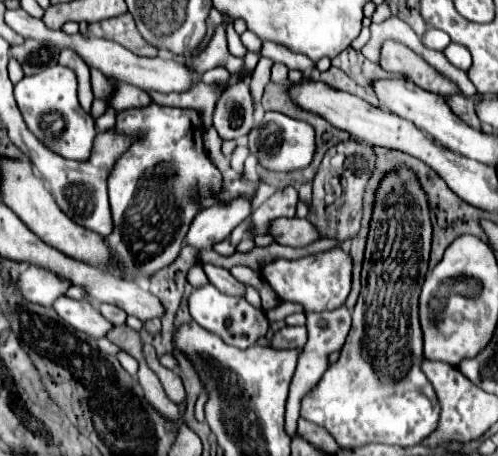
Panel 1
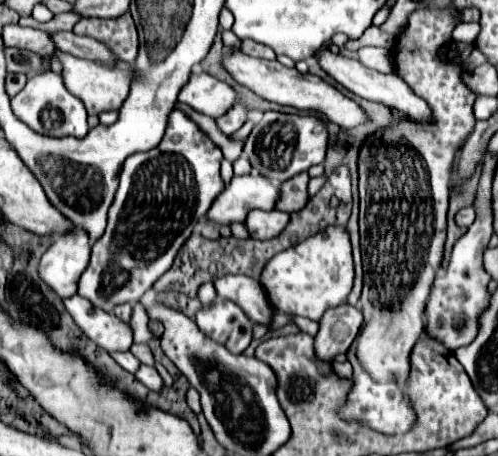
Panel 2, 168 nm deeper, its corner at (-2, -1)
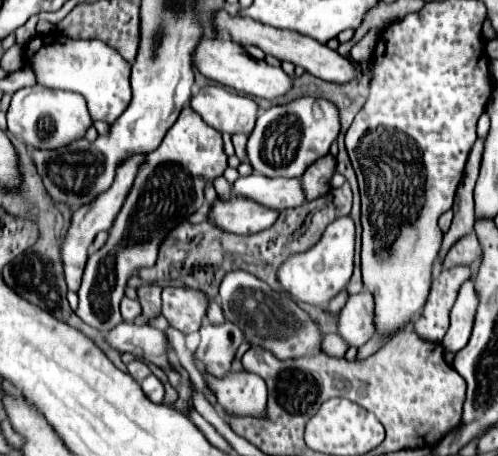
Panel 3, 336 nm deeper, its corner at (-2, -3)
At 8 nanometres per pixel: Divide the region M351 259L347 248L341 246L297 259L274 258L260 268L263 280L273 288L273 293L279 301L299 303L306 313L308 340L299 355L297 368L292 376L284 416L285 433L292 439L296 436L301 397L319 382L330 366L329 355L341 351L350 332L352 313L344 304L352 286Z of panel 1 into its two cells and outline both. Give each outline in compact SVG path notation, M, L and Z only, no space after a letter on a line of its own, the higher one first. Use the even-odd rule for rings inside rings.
M341 246L297 259L274 258L263 265L260 272L279 301L299 303L304 307L304 313L324 312L345 304L352 286L351 259L347 248Z
M344 305L331 311L306 313L308 340L304 344L303 352L299 355L297 368L295 369L294 376L292 376L284 416L285 433L292 439L296 436L297 420L300 417L301 397L311 390L319 382L323 374L325 374L330 366L328 362L329 355L332 352L341 351L350 332L351 325L352 313Z

